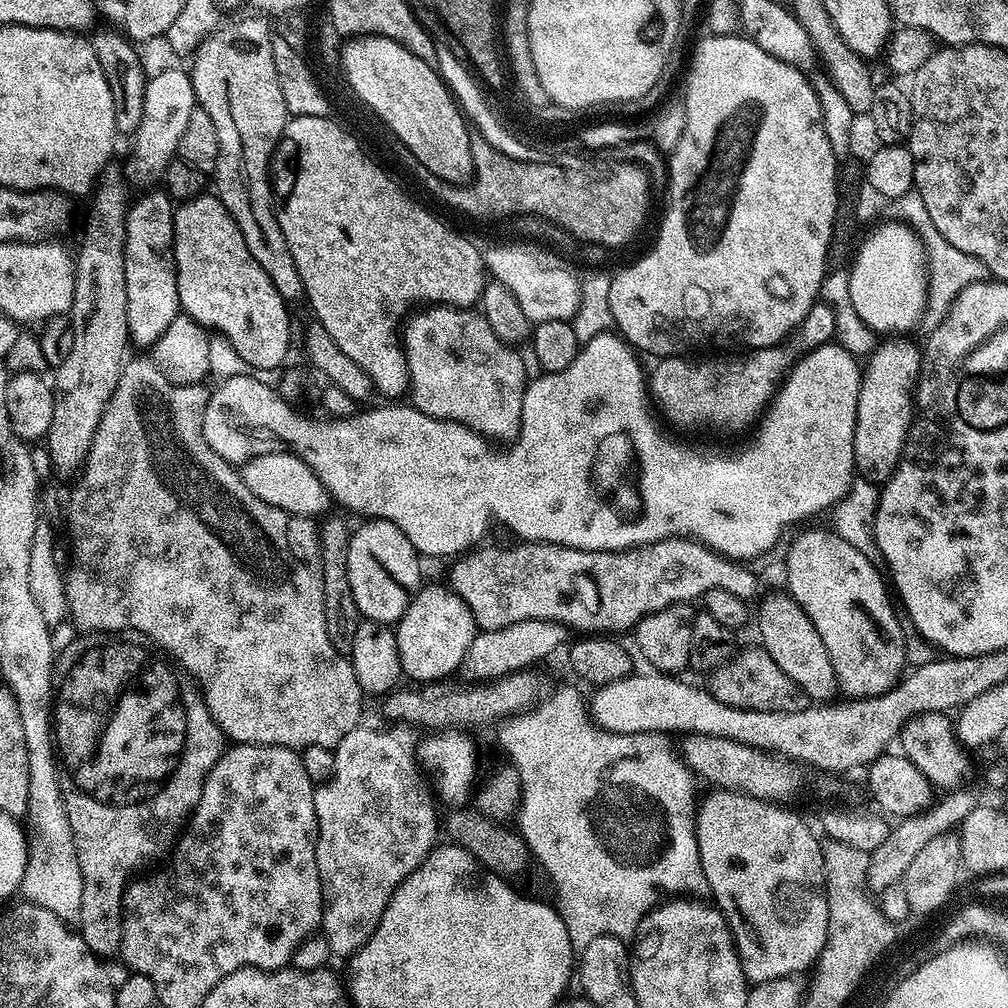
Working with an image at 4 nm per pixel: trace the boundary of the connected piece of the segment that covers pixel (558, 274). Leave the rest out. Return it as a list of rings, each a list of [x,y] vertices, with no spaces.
[[[507,242],[484,248],[484,267],[495,283],[502,285],[522,306],[522,314],[533,325],[551,320],[571,321],[580,301],[580,282],[577,273],[572,273],[567,263],[555,251],[527,242]]]

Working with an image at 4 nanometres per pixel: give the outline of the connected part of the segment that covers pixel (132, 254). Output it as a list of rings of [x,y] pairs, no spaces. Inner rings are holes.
[[[148,192],[128,209],[124,269],[126,270],[126,322],[131,343],[145,350],[167,332],[167,327],[181,311],[176,281],[176,259],[172,243],[174,201],[167,192]]]

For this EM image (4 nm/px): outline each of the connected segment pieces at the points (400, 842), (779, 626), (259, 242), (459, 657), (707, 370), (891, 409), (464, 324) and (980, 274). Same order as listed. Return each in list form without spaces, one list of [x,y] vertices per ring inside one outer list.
[[[358,726],[354,730],[350,730],[350,734],[346,734],[346,738],[342,738],[342,742],[336,745],[334,749],[336,757],[334,758],[332,777],[328,781],[321,783],[314,791],[314,814],[316,815],[316,825],[318,826],[316,857],[318,858],[320,885],[324,891],[322,934],[326,938],[326,942],[330,942],[330,950],[333,957],[336,958],[339,958],[339,956],[351,958],[355,956],[363,944],[367,944],[368,939],[374,934],[378,922],[382,922],[382,914],[386,914],[386,906],[390,902],[394,890],[398,890],[400,883],[410,874],[414,874],[414,870],[418,870],[420,863],[430,855],[434,845],[437,843],[436,808],[432,805],[432,802],[434,803],[434,796],[430,791],[429,785],[426,783],[425,777],[422,775],[421,769],[418,767],[418,740],[417,737],[412,737],[413,729],[408,726],[392,726],[389,732],[379,732],[376,728],[364,727]]]
[[[783,591],[768,596],[760,604],[760,640],[765,653],[778,667],[807,694],[809,701],[828,702],[837,695],[838,685],[834,666],[830,666],[830,654],[826,654],[826,642],[814,630],[814,622],[802,610],[797,600]]]
[[[252,14],[249,20],[240,20],[237,24],[225,23],[216,29],[212,35],[200,43],[194,55],[191,57],[192,68],[190,67],[190,75],[192,77],[192,89],[196,95],[196,102],[199,108],[206,110],[206,114],[210,114],[210,118],[214,121],[214,130],[218,130],[218,162],[216,163],[216,171],[214,179],[216,179],[215,195],[226,206],[226,210],[230,214],[230,218],[234,218],[234,222],[238,226],[238,230],[242,230],[242,238],[246,238],[246,250],[250,250],[250,254],[254,254],[254,262],[258,262],[258,266],[262,266],[262,270],[266,270],[266,278],[270,278],[270,282],[274,282],[274,290],[278,290],[278,294],[282,294],[285,302],[298,302],[304,300],[304,287],[302,286],[302,278],[298,278],[298,266],[294,266],[294,257],[290,255],[290,246],[286,246],[286,234],[282,234],[282,226],[277,209],[272,209],[272,184],[268,181],[268,163],[272,160],[272,151],[276,148],[280,136],[285,135],[289,122],[288,107],[282,98],[282,86],[278,86],[278,70],[274,70],[274,50],[272,49],[273,29],[268,29],[268,24],[259,15]]]
[[[441,582],[425,583],[417,590],[394,631],[400,651],[401,673],[407,679],[409,676],[412,682],[440,682],[459,669],[478,629],[470,614],[470,606],[466,606],[447,583]]]
[[[783,343],[773,348],[753,348],[743,354],[716,354],[713,360],[688,360],[687,355],[665,356],[655,361],[656,369],[650,372],[646,384],[650,389],[651,399],[656,399],[658,407],[672,424],[680,428],[692,428],[701,424],[704,428],[729,428],[740,432],[743,428],[751,429],[763,417],[767,407],[772,403],[782,381],[787,377],[793,363],[794,355]]]
[[[888,340],[867,353],[868,365],[865,363],[857,392],[856,425],[854,426],[854,462],[855,471],[863,479],[883,482],[891,476],[892,471],[900,465],[900,456],[904,453],[904,444],[908,441],[908,432],[912,429],[914,415],[914,393],[920,378],[921,349],[908,340]]]
[[[451,306],[425,307],[403,325],[402,343],[408,363],[411,407],[435,420],[465,424],[470,430],[492,442],[512,442],[520,435],[524,390],[530,383],[530,376],[524,373],[524,360],[516,353],[519,351],[501,342],[494,330],[490,330],[490,322],[486,322],[483,314]]]
[[[914,190],[902,194],[902,198],[891,201],[890,208],[897,216],[895,219],[907,225],[926,249],[927,263],[928,260],[932,263],[932,269],[927,269],[926,272],[926,284],[929,289],[936,288],[936,300],[941,304],[941,309],[948,309],[967,284],[977,284],[980,280],[989,279],[989,270],[979,258],[970,254],[962,254],[962,250],[958,250],[958,246],[950,246],[946,242],[946,238],[942,238],[942,234],[938,234],[934,222],[930,222],[930,214],[926,214],[926,206],[922,202],[922,198]]]

